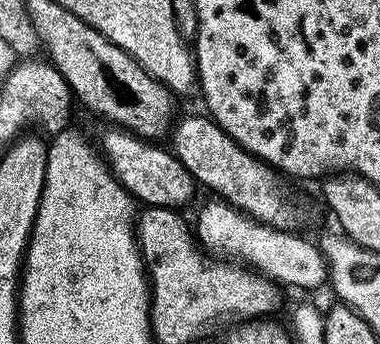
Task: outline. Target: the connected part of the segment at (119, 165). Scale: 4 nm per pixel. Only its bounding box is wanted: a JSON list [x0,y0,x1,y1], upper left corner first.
[100,127,196,210]

